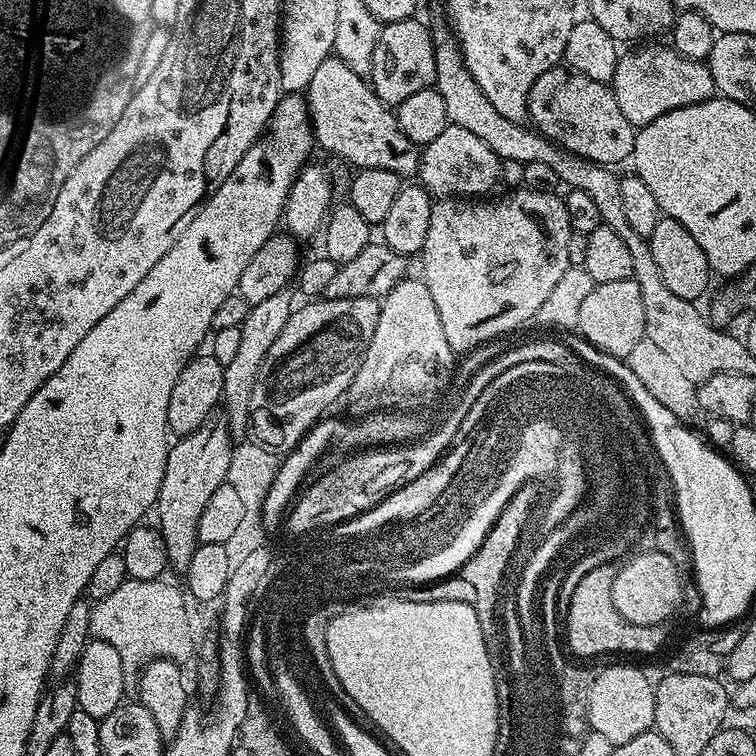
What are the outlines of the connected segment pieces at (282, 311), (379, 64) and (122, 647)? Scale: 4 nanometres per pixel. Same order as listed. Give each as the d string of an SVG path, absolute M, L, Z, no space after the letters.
M285 290L278 294L270 294L270 298L249 307L246 318L240 324L242 338L238 345L234 359L224 365L224 394L222 397L222 411L228 417L228 428L233 434L247 433L250 425L250 398L254 394L254 382L258 382L258 374L262 370L262 362L266 362L266 354L270 354L270 346L274 346L278 334L282 334L282 326L286 326L292 317L291 291Z
M418 19L390 21L380 29L378 46L374 46L370 83L372 91L386 106L406 102L410 94L418 94L418 90L433 87L436 83L434 42L430 38L429 25Z
M161 578L159 580L130 580L126 579L122 582L120 586L116 590L114 590L114 594L109 594L106 598L102 598L101 600L95 601L91 605L92 617L90 618L90 632L93 637L97 640L101 640L102 642L110 642L110 646L114 646L114 650L118 650L119 656L122 658L122 666L124 667L125 673L128 674L136 674L139 673L140 669L144 667L145 664L149 664L151 660L175 660L177 662L184 662L184 659L187 658L188 655L193 655L194 652L194 644L192 648L192 624L188 621L188 608L184 605L184 600L186 601L186 596L183 591L180 592L175 588L172 584L167 584L167 579Z

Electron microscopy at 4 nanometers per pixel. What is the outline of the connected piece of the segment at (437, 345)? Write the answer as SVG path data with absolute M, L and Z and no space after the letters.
M405 278L394 290L387 292L380 300L378 326L374 326L374 338L366 346L366 354L354 374L352 384L346 393L346 400L357 404L360 410L404 410L416 406L423 396L444 388L454 380L454 353L450 342L446 342L446 330L442 330L442 318L438 318L438 306L430 298L430 290L423 279Z

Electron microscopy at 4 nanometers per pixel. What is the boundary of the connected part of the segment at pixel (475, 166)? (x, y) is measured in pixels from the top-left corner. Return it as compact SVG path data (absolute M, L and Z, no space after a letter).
M451 124L423 147L418 178L429 195L437 199L474 198L499 183L501 163L486 142L475 137L470 130Z

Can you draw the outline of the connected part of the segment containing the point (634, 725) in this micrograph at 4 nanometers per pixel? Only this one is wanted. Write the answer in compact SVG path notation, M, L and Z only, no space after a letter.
M612 664L609 668L599 669L593 678L593 684L589 690L588 722L591 731L610 738L615 746L630 742L630 738L638 738L638 734L649 731L655 725L654 702L656 701L656 689L653 681L648 681L648 676L640 668L631 668L628 664Z

